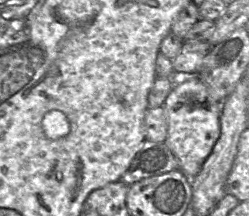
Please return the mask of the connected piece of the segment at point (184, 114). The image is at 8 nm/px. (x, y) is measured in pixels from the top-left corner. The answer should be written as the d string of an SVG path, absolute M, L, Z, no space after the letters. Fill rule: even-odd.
M192 75L183 76L175 82L163 107L168 122L168 134L164 142L178 159L179 170L192 179L200 172L220 136L222 104L212 100L198 75Z

